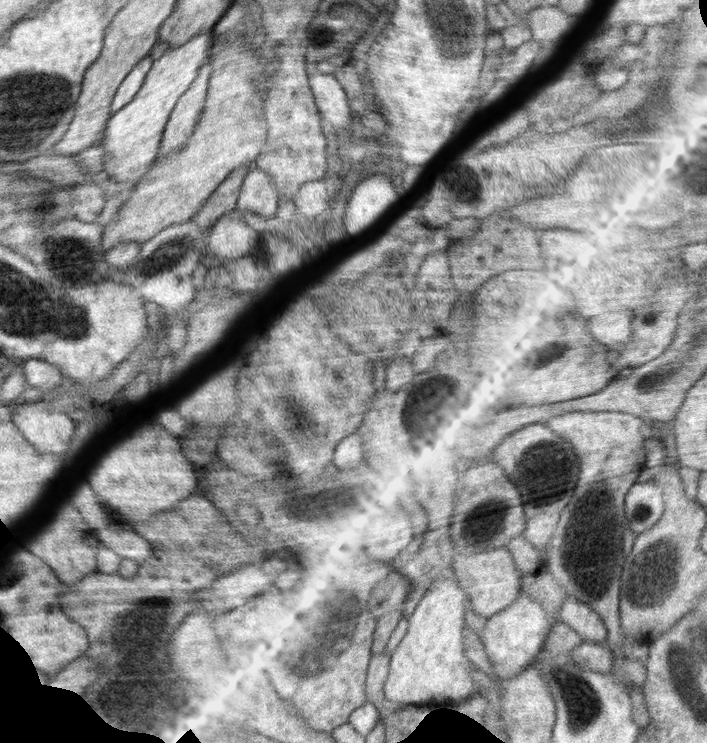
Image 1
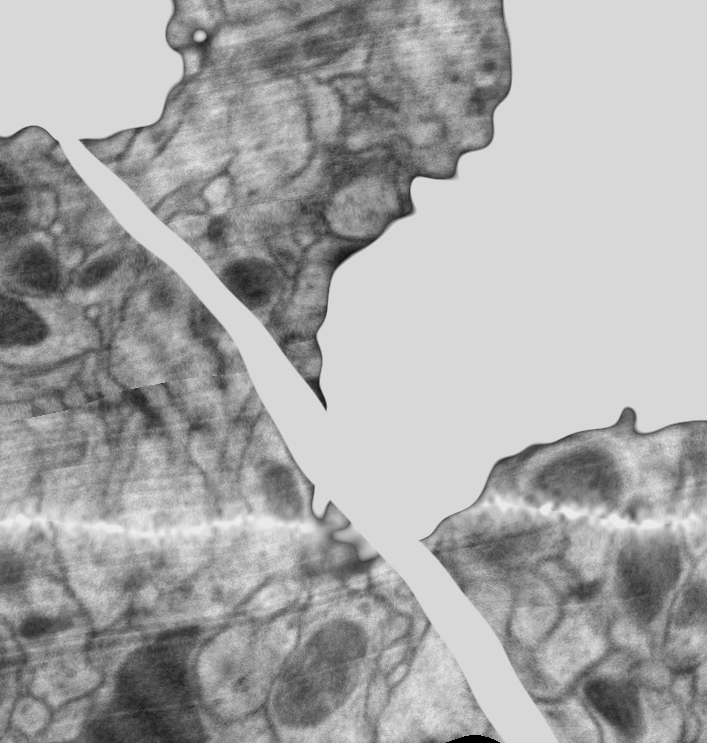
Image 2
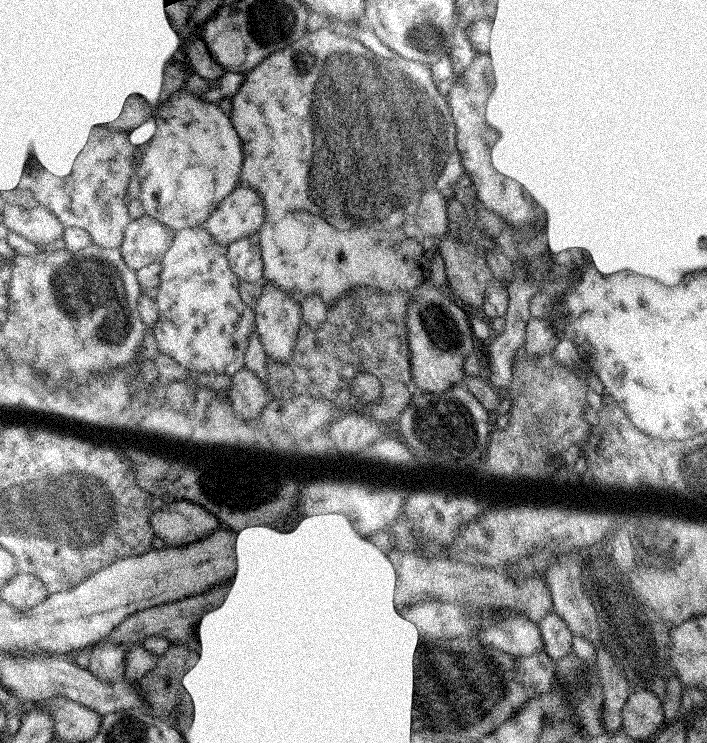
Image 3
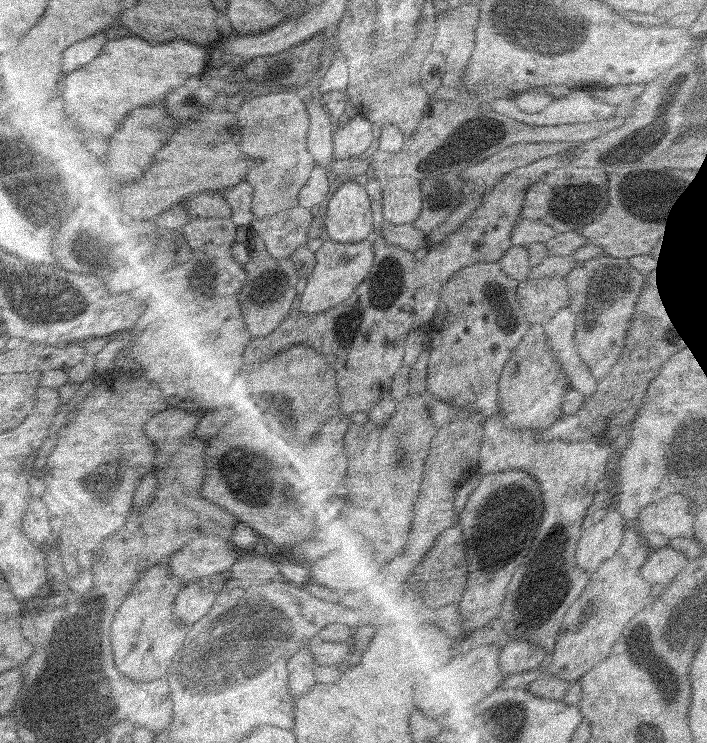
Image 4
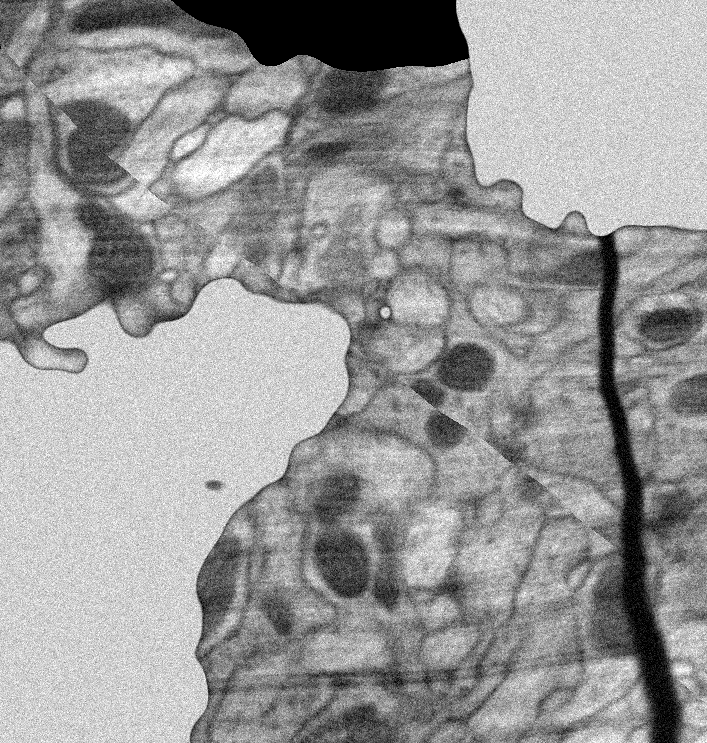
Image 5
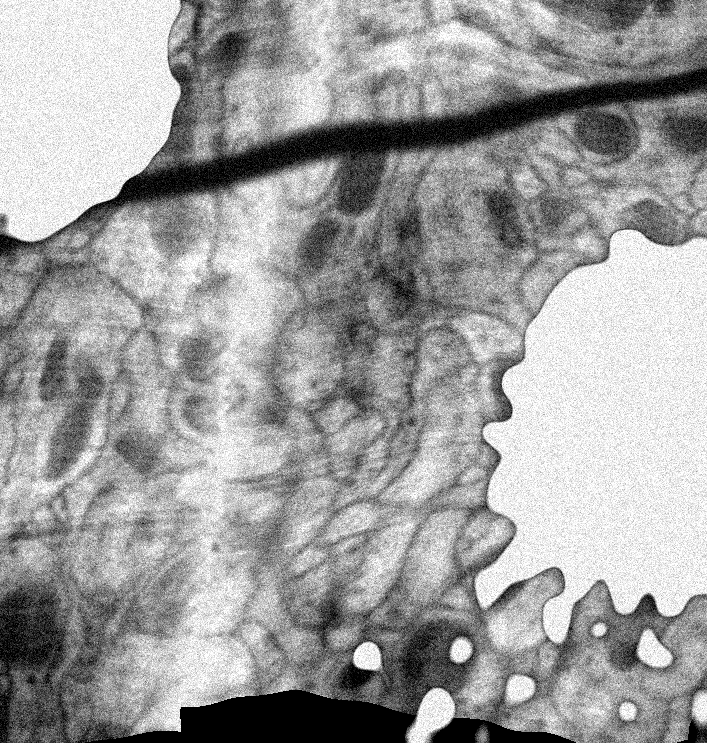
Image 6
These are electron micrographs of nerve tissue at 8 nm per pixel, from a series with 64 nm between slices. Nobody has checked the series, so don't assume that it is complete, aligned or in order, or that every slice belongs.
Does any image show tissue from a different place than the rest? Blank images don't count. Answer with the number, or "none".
3

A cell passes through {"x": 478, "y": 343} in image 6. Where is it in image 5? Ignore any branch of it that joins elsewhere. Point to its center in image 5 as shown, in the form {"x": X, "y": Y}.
{"x": 582, "y": 507}

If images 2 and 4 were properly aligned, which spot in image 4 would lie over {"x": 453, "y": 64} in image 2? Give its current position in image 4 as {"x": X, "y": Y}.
{"x": 409, "y": 71}

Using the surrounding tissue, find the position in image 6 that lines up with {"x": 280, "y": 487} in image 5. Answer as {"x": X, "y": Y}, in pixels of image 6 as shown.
{"x": 151, "y": 340}

